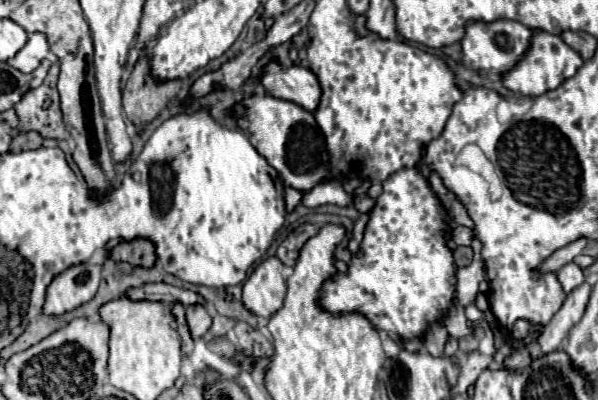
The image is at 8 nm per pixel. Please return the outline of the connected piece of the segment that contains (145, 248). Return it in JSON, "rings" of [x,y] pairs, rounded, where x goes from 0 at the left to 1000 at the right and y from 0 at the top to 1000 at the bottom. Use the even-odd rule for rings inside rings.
{"rings":[[[222,598],[222,603],[199,608],[186,638],[192,653],[209,653],[236,668],[256,668],[263,653],[259,608],[253,598]]]}

